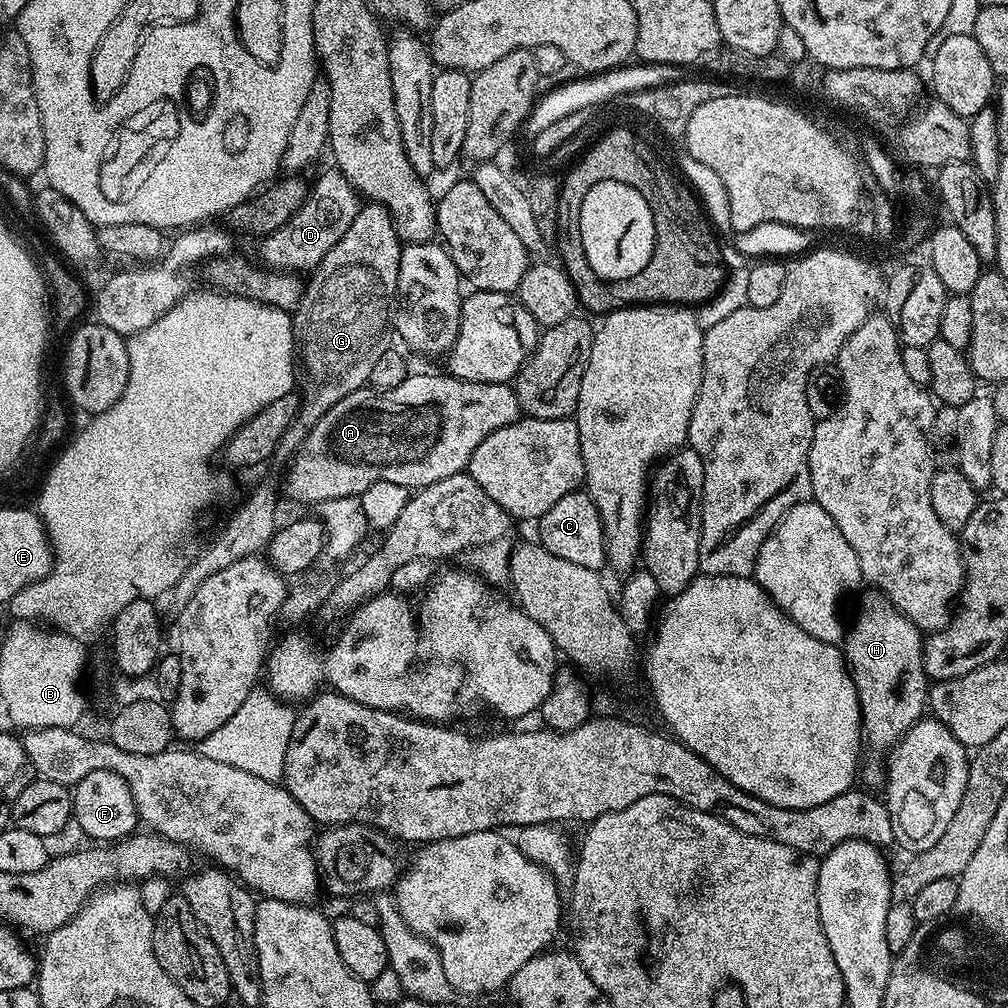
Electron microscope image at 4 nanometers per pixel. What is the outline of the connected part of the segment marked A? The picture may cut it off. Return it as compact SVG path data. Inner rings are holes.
M410 374L402 386L394 386L394 390L377 392L365 386L342 398L342 402L326 410L324 417L308 431L308 437L295 449L286 468L288 481L283 481L283 495L300 504L318 506L334 498L359 497L374 482L385 480L415 490L442 482L442 478L450 478L450 474L465 471L472 452L478 450L482 441L490 438L494 430L502 430L502 426L510 426L521 419L520 403L511 383L470 382L451 374L443 375Z

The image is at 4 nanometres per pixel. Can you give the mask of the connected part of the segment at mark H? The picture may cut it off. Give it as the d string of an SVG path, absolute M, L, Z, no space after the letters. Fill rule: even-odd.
M875 590L864 591L859 593L856 617L853 620L851 617L847 625L842 651L858 694L863 743L867 751L869 748L872 752L888 752L925 715L930 687L928 675L924 673L925 641L914 622L903 616L884 595Z

